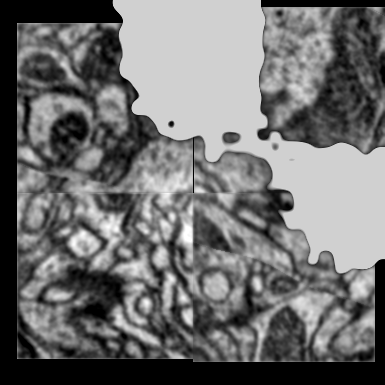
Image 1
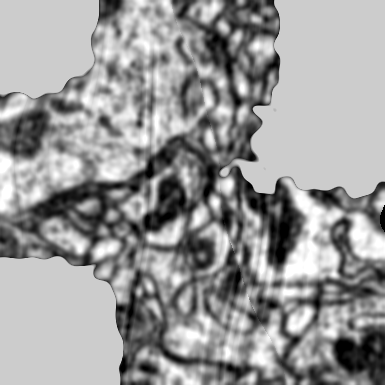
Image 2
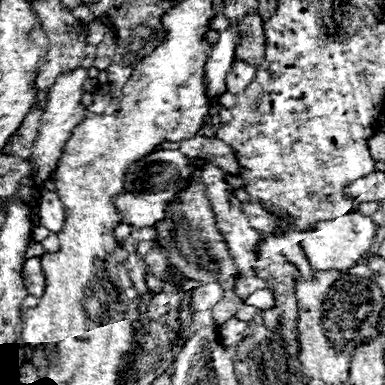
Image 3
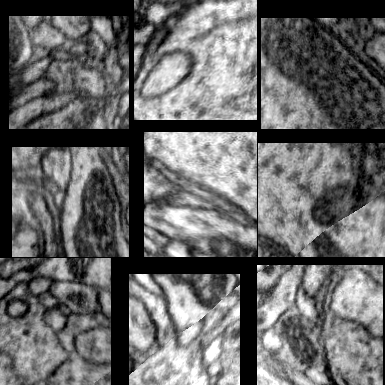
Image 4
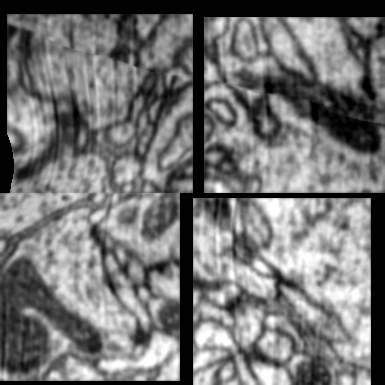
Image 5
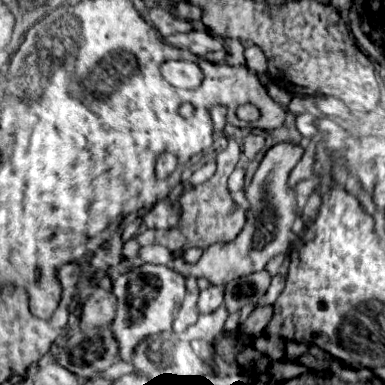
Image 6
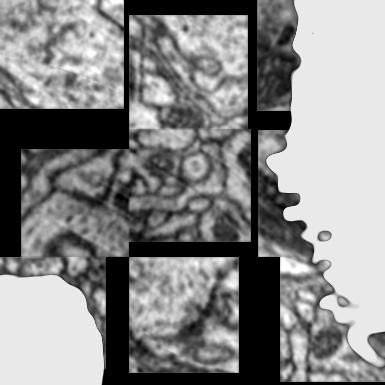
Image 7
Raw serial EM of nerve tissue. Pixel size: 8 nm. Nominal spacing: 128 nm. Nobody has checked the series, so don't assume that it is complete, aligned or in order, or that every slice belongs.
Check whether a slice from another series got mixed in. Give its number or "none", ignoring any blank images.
3

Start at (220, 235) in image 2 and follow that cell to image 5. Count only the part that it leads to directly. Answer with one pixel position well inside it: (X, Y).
(208, 334)

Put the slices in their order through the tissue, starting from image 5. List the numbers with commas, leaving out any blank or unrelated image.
5, 7, 6, 1, 4, 2

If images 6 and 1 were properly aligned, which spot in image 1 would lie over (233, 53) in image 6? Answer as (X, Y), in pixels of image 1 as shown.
(172, 303)

